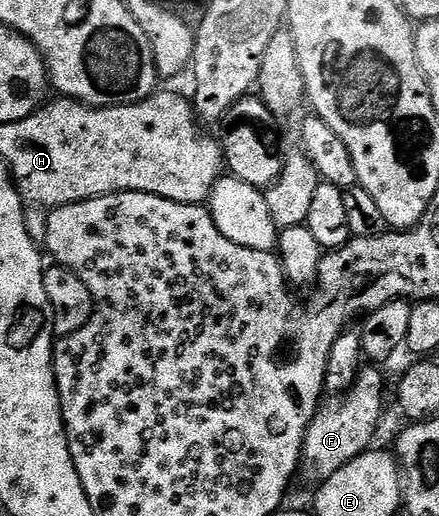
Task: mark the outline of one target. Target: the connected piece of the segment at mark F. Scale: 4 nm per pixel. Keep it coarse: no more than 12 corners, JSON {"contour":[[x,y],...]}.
{"contour":[[364,366],[351,391],[324,402],[303,442],[318,485],[374,444],[383,375]]}

